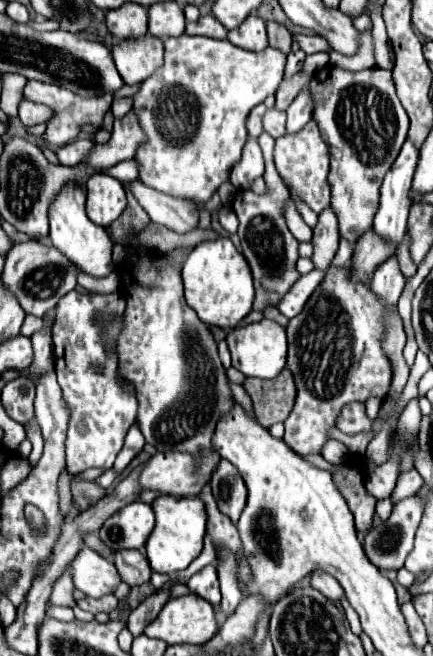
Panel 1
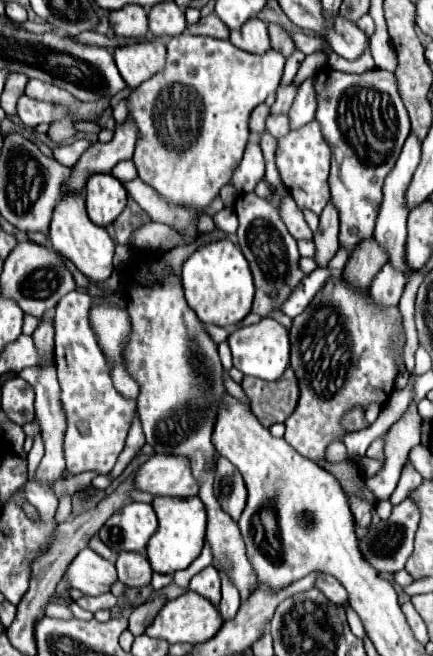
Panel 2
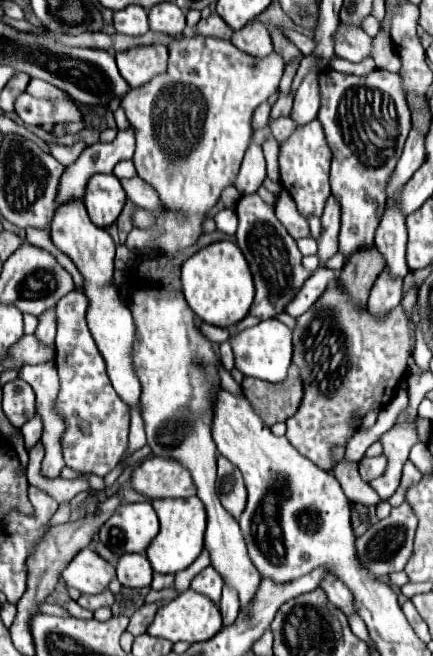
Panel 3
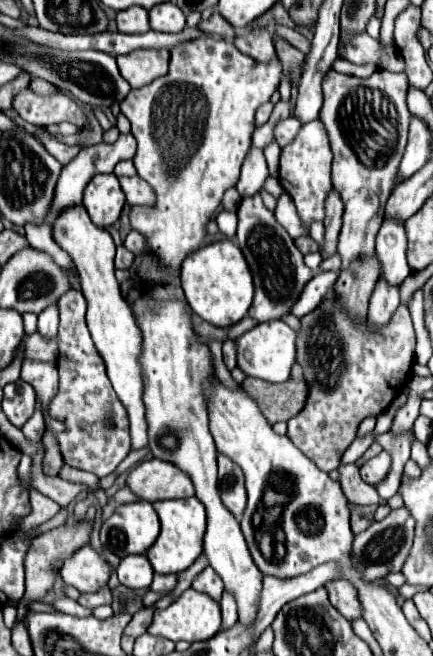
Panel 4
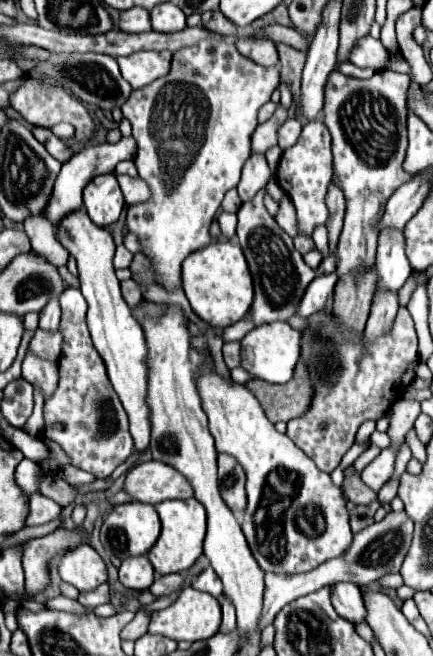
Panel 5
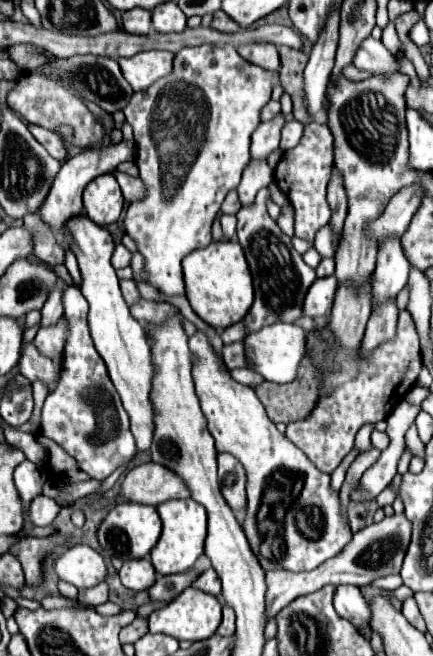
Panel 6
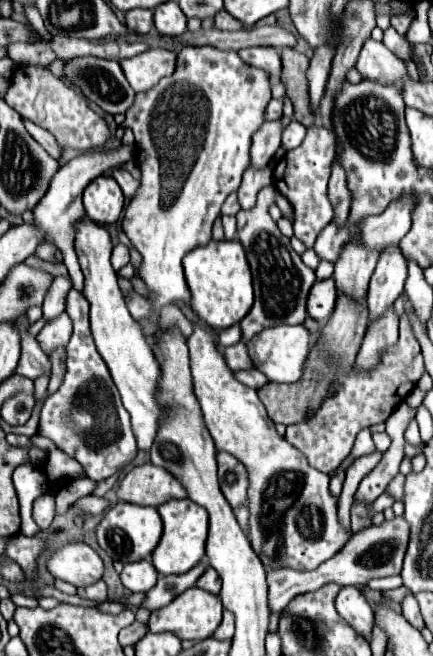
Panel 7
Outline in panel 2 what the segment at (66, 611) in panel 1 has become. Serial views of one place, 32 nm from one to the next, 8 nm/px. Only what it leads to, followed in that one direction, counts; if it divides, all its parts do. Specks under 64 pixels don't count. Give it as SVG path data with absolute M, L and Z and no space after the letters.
M48 604L44 614L56 616L56 618L64 618L64 620L66 620L66 618L72 618L72 612L70 612L66 606L62 606L62 604Z

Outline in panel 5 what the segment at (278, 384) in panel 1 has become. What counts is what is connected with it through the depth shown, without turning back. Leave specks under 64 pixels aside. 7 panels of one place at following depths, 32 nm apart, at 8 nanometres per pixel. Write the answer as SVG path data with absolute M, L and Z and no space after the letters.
M298 362L294 378L286 384L270 384L264 380L254 380L248 382L246 388L250 388L256 394L268 420L274 424L304 416L304 412L308 412L308 406L312 404L314 394L314 382L310 378L306 362Z

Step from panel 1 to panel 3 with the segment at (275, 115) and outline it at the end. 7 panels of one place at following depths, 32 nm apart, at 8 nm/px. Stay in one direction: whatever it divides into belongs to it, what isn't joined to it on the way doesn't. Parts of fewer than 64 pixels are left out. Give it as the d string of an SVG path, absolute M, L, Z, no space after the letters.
M278 118L278 120L270 122L270 128L272 128L272 136L282 144L292 136L292 132L296 132L298 126L296 126L296 122L292 122L292 118Z

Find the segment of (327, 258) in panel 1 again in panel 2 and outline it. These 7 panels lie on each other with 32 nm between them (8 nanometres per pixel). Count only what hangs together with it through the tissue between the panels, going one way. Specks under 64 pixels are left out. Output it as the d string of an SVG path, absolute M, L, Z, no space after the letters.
M332 202L326 204L324 212L320 214L320 230L314 236L316 242L316 262L320 268L326 268L328 260L338 252L340 244L338 244L338 210Z

